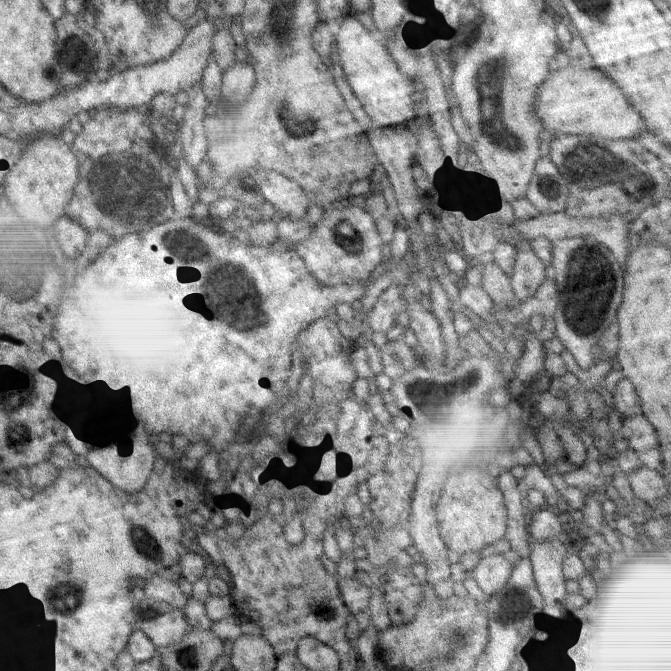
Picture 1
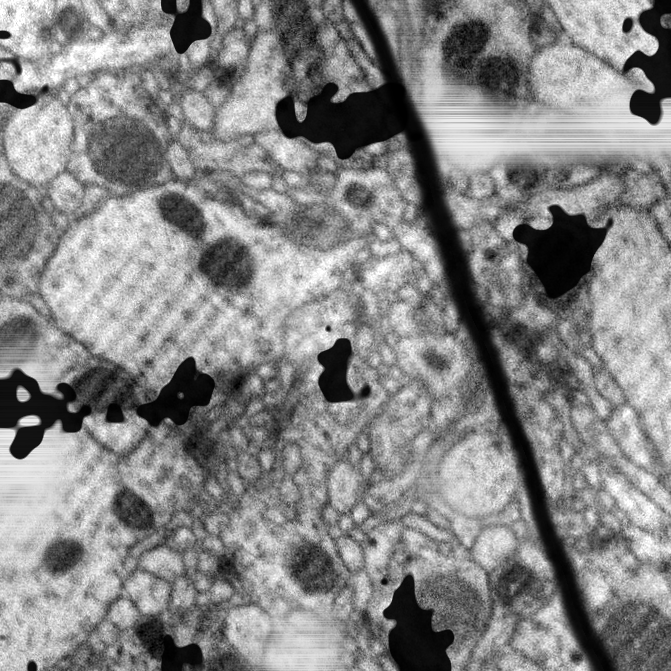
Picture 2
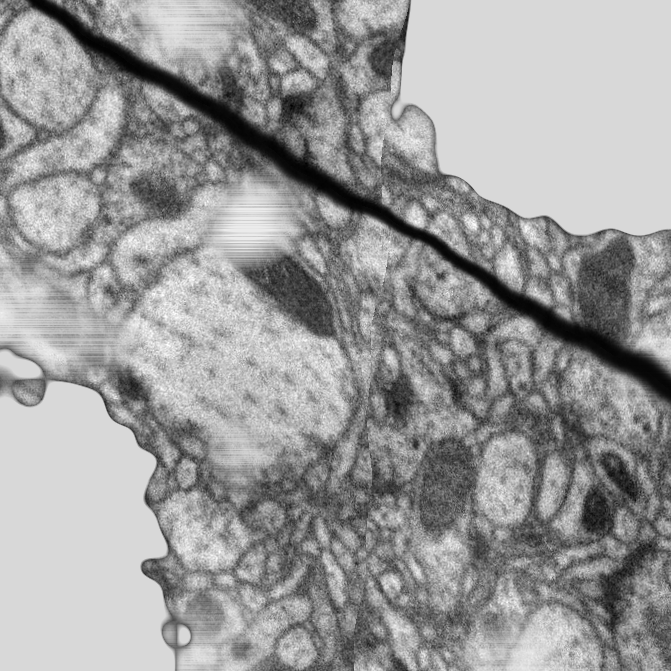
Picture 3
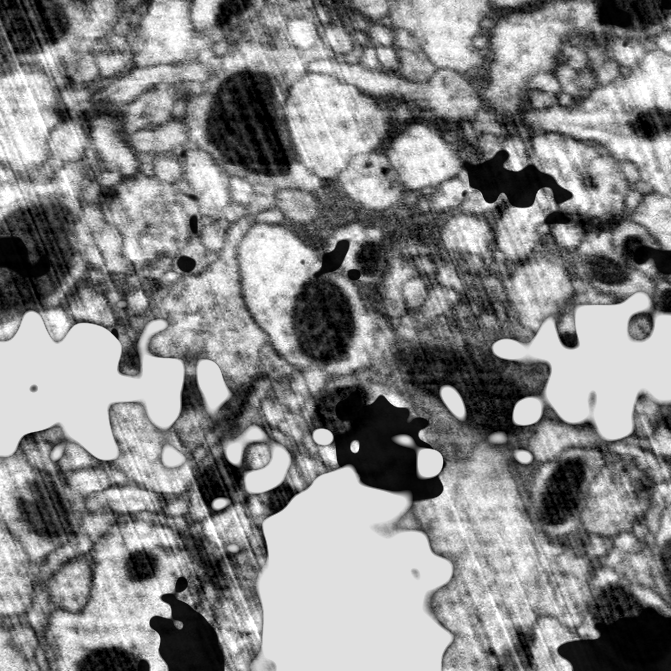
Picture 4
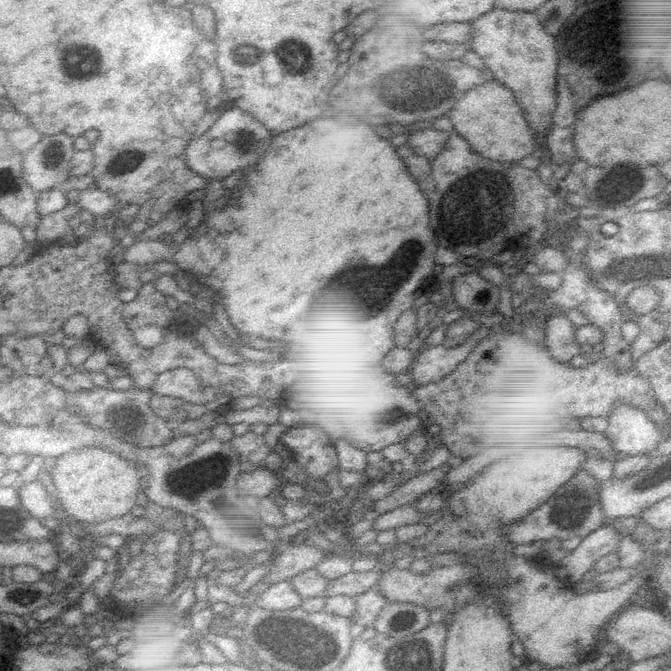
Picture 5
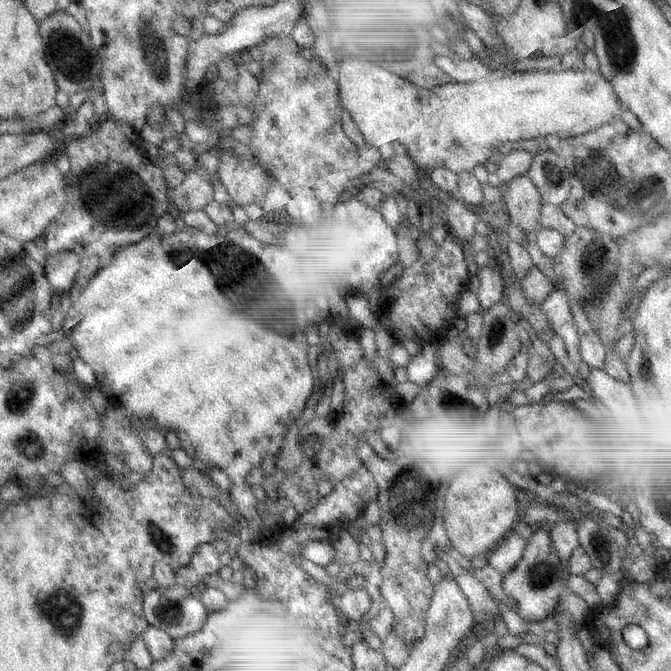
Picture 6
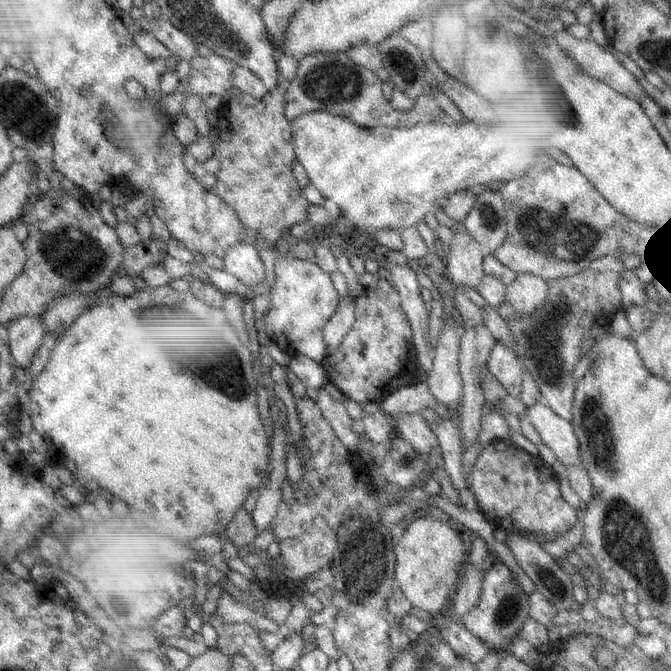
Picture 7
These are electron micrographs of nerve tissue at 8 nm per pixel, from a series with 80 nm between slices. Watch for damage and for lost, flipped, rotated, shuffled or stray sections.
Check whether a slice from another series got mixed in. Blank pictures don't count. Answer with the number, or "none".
4

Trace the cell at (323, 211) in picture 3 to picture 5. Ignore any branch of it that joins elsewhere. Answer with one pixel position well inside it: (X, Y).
(433, 362)

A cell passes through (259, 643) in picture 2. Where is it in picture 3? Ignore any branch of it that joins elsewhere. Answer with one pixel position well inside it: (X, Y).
(294, 650)

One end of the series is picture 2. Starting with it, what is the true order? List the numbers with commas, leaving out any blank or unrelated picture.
2, 1, 5, 6, 7, 3

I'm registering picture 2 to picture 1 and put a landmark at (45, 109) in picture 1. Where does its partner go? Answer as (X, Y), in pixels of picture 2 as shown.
(41, 73)

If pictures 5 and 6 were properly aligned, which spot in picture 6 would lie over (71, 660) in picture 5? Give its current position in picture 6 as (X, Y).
(655, 497)

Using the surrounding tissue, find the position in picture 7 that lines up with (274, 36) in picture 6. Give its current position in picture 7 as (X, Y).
(224, 85)

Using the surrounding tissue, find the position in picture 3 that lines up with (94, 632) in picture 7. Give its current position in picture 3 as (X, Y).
(165, 575)

